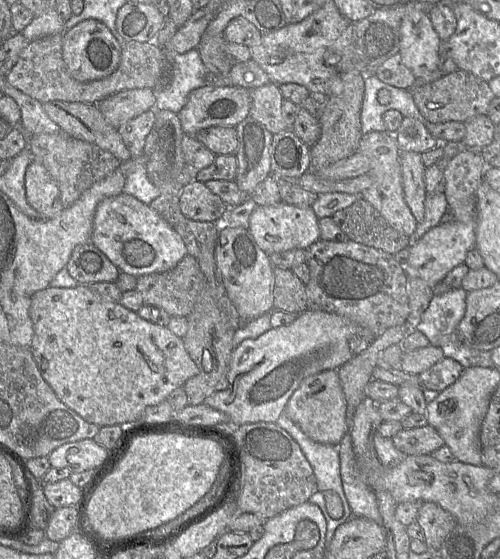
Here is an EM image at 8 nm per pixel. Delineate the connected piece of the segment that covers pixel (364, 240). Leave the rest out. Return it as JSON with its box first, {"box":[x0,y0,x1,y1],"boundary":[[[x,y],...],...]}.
{"box":[332,198,412,255],"boundary":[[[359,198],[351,206],[334,213],[332,219],[348,239],[392,255],[409,248],[412,243],[412,236],[394,229],[363,198]]]}

